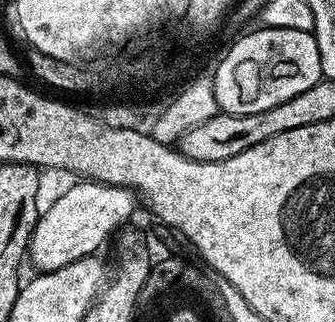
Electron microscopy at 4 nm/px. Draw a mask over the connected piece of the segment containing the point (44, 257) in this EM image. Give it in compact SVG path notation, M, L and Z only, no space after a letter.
M79 180L76 183L48 210L46 207L35 221L31 240L27 243L27 258L36 266L36 271L48 274L57 268L65 268L65 264L92 257L99 252L95 250L102 248L107 237L110 239L130 223L127 221L137 203L132 191L126 190L124 186L107 186L103 182L90 180Z

